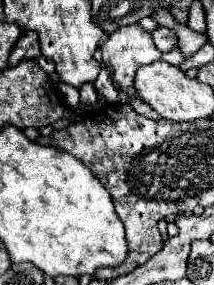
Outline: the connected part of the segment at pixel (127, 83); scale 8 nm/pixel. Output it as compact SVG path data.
M132 23L126 25L124 29L116 29L116 33L110 33L108 39L100 45L100 53L102 53L102 61L106 67L112 67L112 81L120 93L120 101L126 101L130 97L136 97L136 91L132 87L134 75L136 71L152 61L158 61L162 57L162 53L152 45L152 35L140 27L140 23Z

